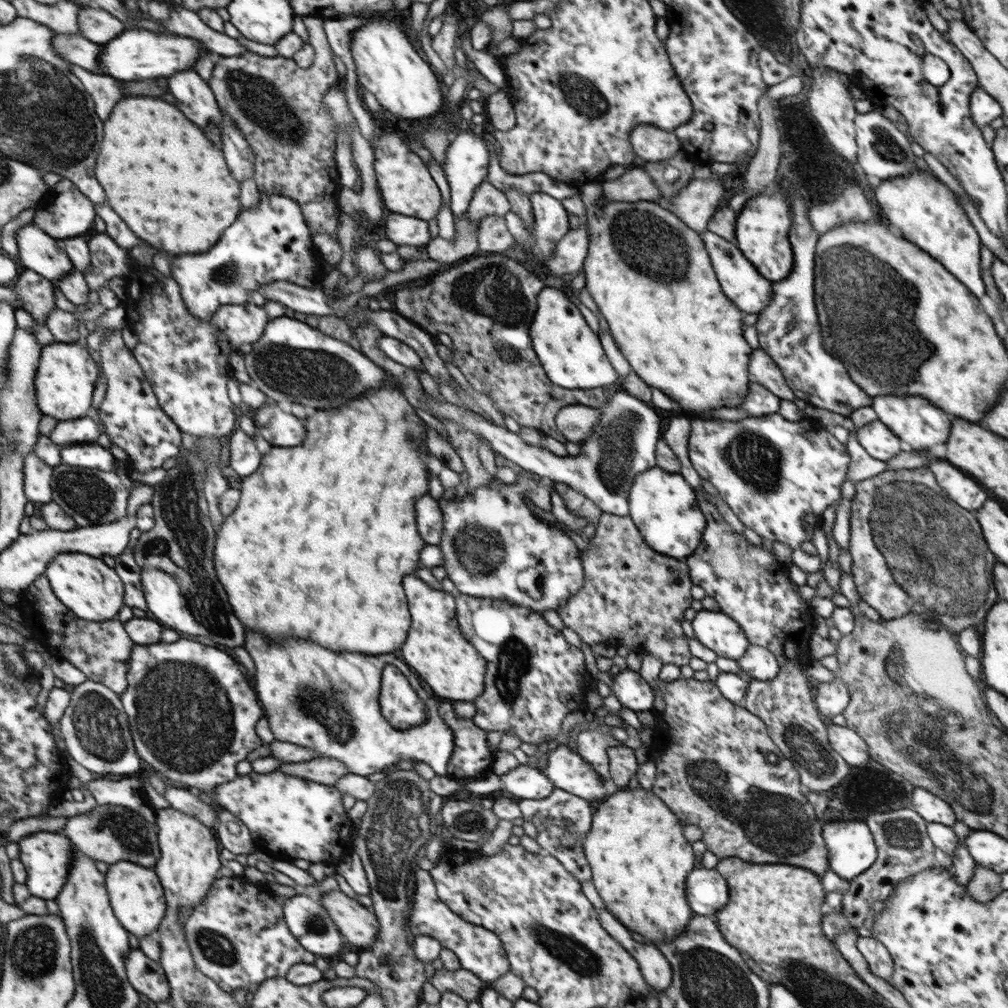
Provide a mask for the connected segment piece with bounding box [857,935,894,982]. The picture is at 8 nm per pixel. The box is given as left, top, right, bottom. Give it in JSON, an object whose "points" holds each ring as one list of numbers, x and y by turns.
{"points":[[859,935,857,947,862,953,862,956,869,962,870,970,880,978,891,982,894,963,886,946,875,938,862,937]]}

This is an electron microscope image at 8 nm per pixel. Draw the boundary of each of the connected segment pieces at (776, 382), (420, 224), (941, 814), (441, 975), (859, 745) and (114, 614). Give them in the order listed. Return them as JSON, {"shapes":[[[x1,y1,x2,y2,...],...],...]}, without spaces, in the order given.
{"shapes":[[[753,349,748,370,751,382,761,384,781,399,794,400,795,394,786,384,782,371,765,350]],[[392,212,384,220,387,237,397,246,409,244,424,247,431,241,428,222]],[[916,787,912,792,914,810,928,823,938,822,946,826,954,826,959,816,954,814,954,808,949,802,932,794,929,790]],[[445,968,436,970,431,983,441,994,455,992,468,1002,478,1001,481,992,487,986,473,972,462,968,460,970,446,970]],[[829,722,827,733,830,746,844,758,846,764,852,764,852,766,871,764,866,741,857,732,847,726]],[[64,552,55,556,46,566,45,574,53,593,76,617,91,622,106,622,118,619,120,608,124,606,124,586,118,574,93,555,79,552]]]}

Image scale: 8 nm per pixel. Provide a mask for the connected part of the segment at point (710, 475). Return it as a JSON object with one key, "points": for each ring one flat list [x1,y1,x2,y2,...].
{"points":[[780,414,747,417,737,422,713,418,691,420,688,439,689,458,702,479,709,480,720,498,728,504,745,528,754,530,770,542,782,542,792,549,800,549,802,542,810,541,814,529,823,522,822,512,844,499,840,487,847,478,850,455,847,445,839,442,832,430,816,422,790,422]]}

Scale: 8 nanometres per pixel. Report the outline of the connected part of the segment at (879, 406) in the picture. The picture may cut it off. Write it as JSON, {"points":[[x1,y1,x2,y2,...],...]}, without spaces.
{"points":[[883,394,882,396,873,397,871,407,874,408,880,420,906,444,910,444,914,451,928,450,930,446,942,444,948,440,950,432,950,416,932,406,927,398,921,396,902,396,894,394]]}

